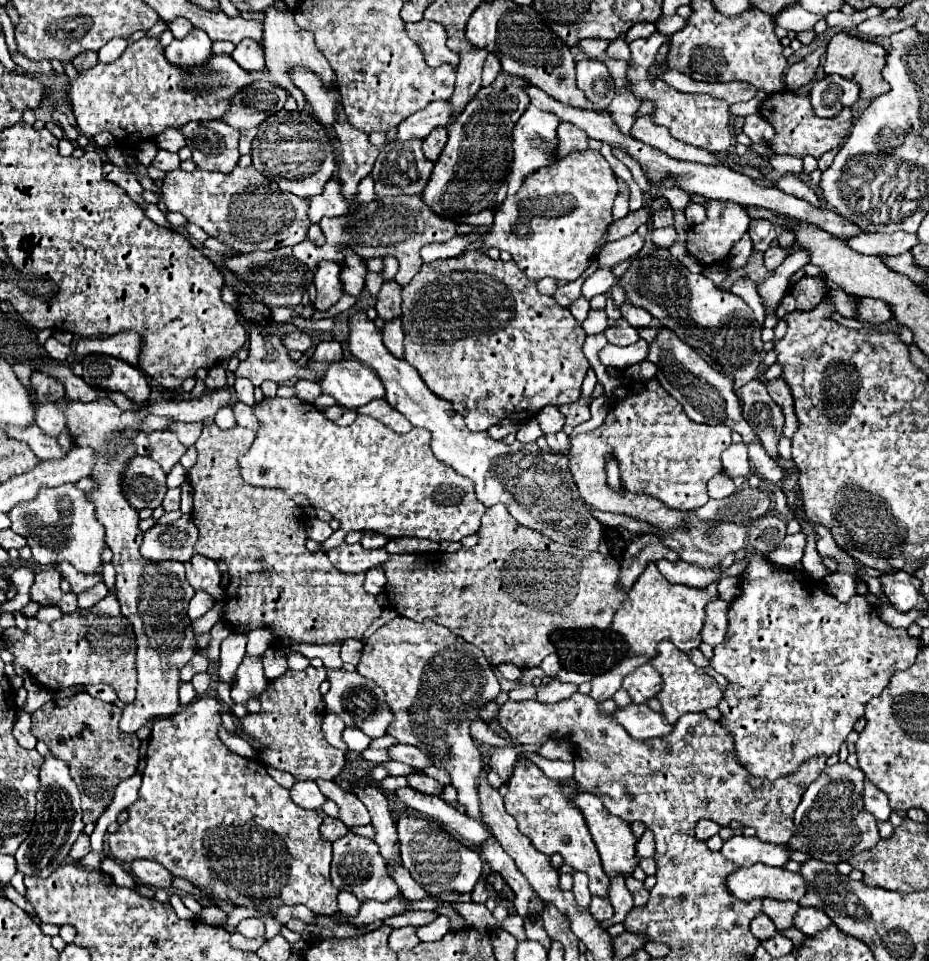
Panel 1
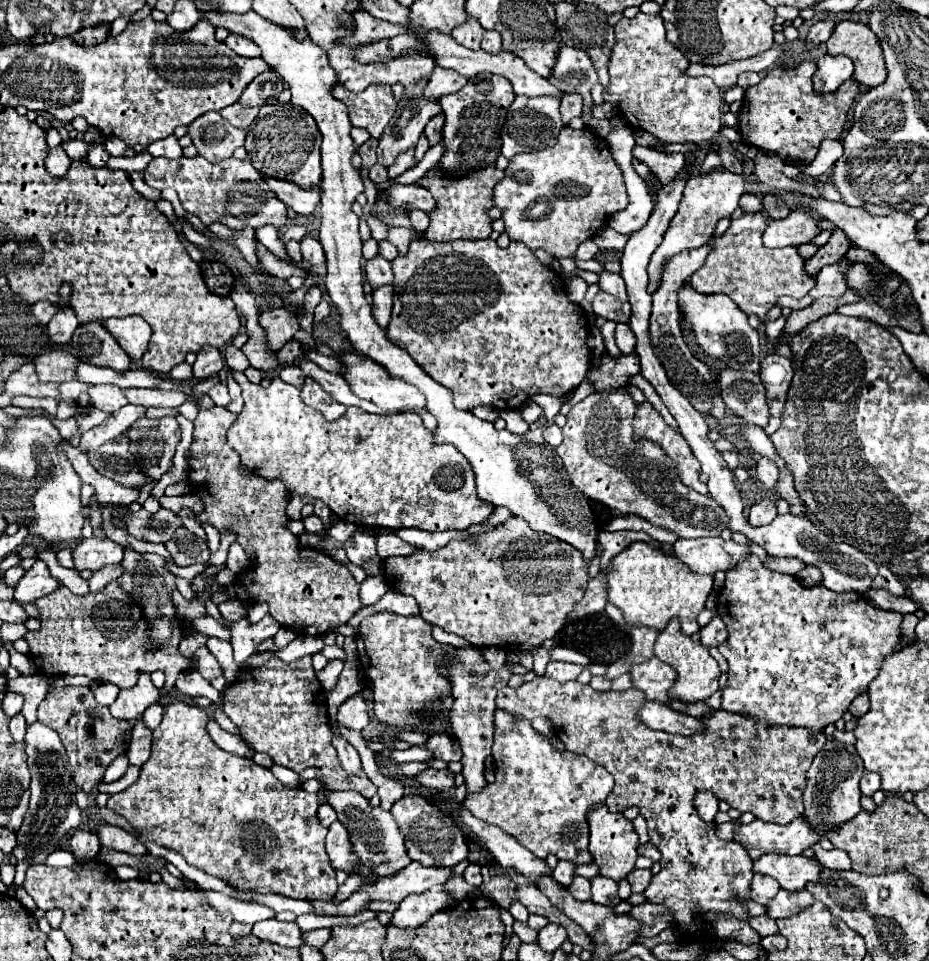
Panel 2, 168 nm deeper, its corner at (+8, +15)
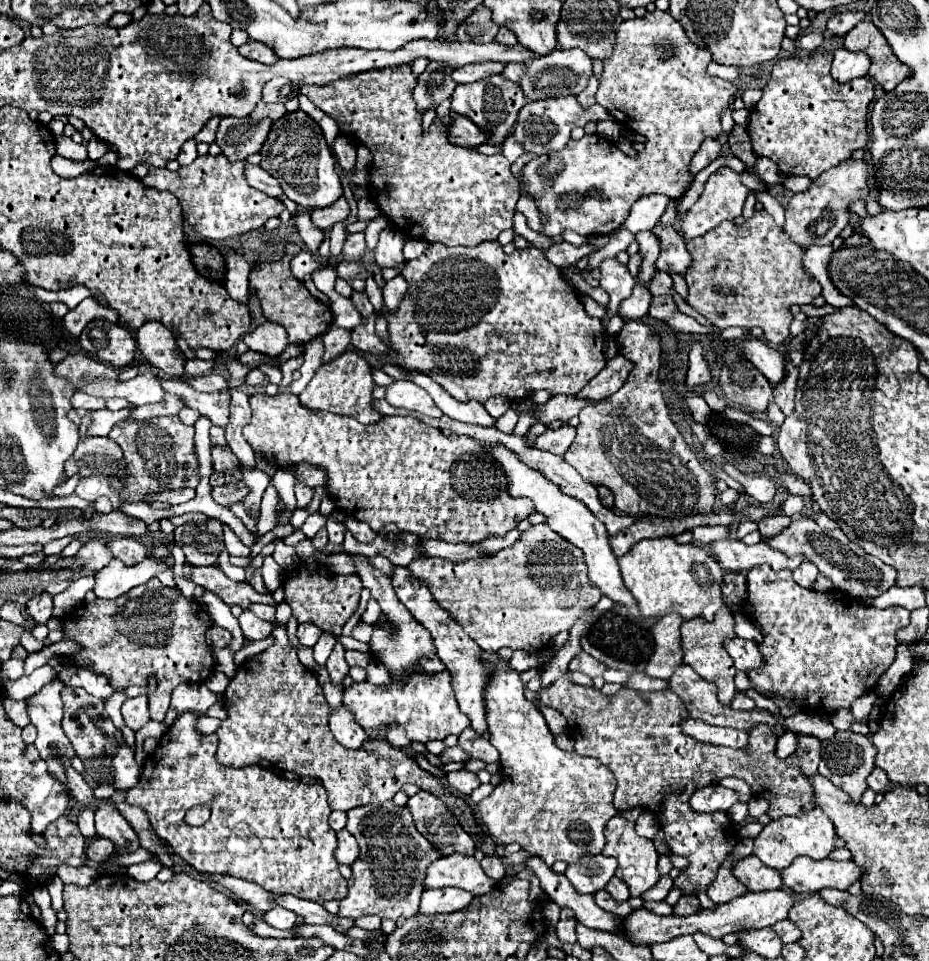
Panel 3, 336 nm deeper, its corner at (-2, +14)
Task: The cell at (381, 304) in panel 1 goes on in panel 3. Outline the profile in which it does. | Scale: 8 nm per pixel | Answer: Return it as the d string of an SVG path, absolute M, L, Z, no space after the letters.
M386 227L380 233L380 241L374 249L376 253L376 263L378 267L398 267L404 263L404 255L402 255L402 247L404 247L404 237L402 231L398 231L396 227Z

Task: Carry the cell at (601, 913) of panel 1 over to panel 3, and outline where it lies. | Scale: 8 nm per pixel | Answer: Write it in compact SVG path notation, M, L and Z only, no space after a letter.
M612 877L604 889L606 889L606 891L608 891L616 901L628 901L628 899L630 899L628 885L626 885L624 881L620 881L618 877Z

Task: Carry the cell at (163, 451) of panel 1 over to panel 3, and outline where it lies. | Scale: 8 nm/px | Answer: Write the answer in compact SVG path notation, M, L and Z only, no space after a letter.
M176 415L154 417L150 421L126 419L116 423L108 437L120 445L126 459L126 479L120 493L120 503L140 503L154 493L198 485L200 473L194 451L194 427L180 423Z

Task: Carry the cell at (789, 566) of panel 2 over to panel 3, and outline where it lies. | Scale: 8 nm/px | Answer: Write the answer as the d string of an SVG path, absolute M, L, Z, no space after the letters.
M720 539L712 545L712 555L716 561L720 561L722 569L732 573L744 573L758 565L770 565L774 571L790 569L794 571L800 563L806 561L806 557L786 557L786 553L772 549L764 541L756 545L746 545L736 539Z

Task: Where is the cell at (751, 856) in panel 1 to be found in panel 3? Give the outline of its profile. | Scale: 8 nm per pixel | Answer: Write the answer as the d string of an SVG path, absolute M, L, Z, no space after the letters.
M814 807L812 811L808 811L804 815L782 817L782 819L770 821L762 829L762 833L756 837L756 841L754 841L754 855L766 867L772 867L776 871L782 871L798 855L808 855L808 857L818 859L818 861L820 859L826 859L836 849L834 839L836 839L836 831L834 831L834 825L832 825L830 817L820 807Z

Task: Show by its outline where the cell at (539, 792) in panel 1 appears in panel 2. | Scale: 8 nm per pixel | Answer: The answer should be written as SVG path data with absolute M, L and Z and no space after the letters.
M496 710L494 722L494 746L492 756L496 762L496 782L488 784L482 792L470 794L464 800L464 806L480 820L494 824L514 836L522 846L534 852L538 858L546 858L548 854L558 856L558 860L568 860L576 864L590 864L592 856L588 850L588 822L586 814L592 804L600 804L610 794L614 780L604 768L588 760L586 756L574 752L558 752L550 746L550 742L540 736L528 720L514 720L504 710Z

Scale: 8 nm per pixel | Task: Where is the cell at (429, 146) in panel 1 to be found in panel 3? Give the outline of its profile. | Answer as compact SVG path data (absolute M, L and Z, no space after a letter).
M456 115L450 125L450 141L460 147L478 147L486 143L486 133L482 133L482 129L478 129L468 117Z

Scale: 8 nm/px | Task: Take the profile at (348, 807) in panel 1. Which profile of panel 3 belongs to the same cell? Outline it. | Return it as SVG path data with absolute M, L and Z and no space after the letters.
M392 801L378 805L364 805L348 811L346 829L356 837L360 855L352 863L352 877L348 879L348 895L340 901L340 917L358 919L362 915L378 915L380 919L396 921L400 917L414 917L420 911L420 897L424 893L426 869L432 861L442 857L426 837L414 827L408 807L398 807Z

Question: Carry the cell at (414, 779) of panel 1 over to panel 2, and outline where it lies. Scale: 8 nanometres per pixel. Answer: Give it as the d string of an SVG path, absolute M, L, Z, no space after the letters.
M428 768L416 776L416 782L430 788L430 790L442 792L442 790L450 790L454 786L454 774L450 770Z

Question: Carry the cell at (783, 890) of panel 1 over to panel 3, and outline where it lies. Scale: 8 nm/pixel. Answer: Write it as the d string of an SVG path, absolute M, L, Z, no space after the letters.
M798 857L782 873L782 881L794 893L812 895L820 889L848 889L854 881L860 881L864 869L854 861L814 861L810 857Z

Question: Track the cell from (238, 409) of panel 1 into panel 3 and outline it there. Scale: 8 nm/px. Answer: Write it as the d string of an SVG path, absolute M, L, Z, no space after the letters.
M210 373L210 375L202 375L202 377L184 377L184 375L180 375L178 379L180 379L180 381L186 381L188 385L192 385L194 389L204 391L204 393L212 393L212 391L228 389L226 379L220 377L220 375L214 375L214 373Z

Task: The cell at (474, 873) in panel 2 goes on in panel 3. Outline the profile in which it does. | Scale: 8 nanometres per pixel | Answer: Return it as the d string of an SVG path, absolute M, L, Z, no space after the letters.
M486 855L486 857L482 859L482 869L488 873L488 877L492 877L492 879L496 879L496 881L500 881L500 879L506 875L506 869L504 869L502 859L496 857L496 855Z

